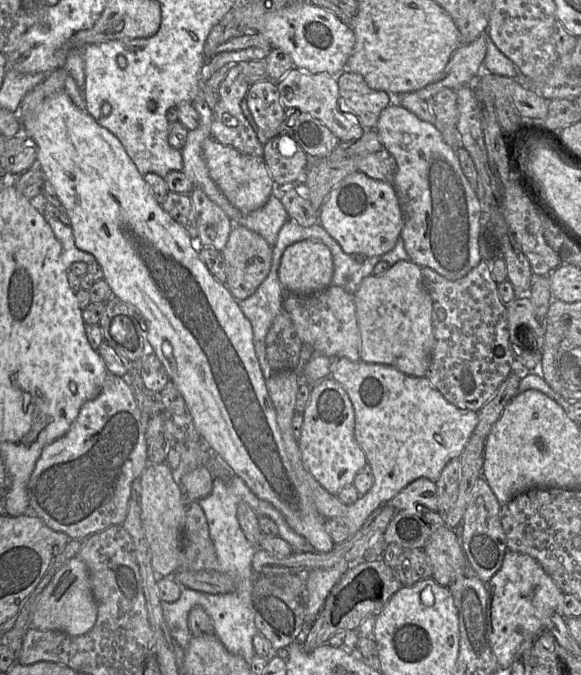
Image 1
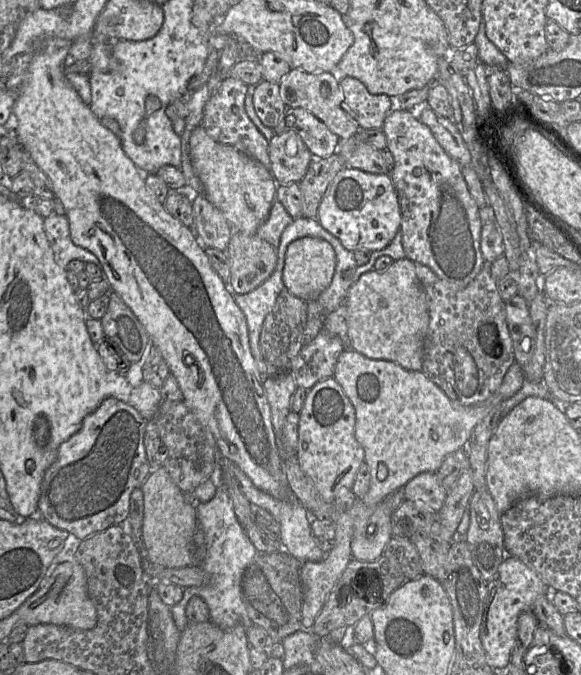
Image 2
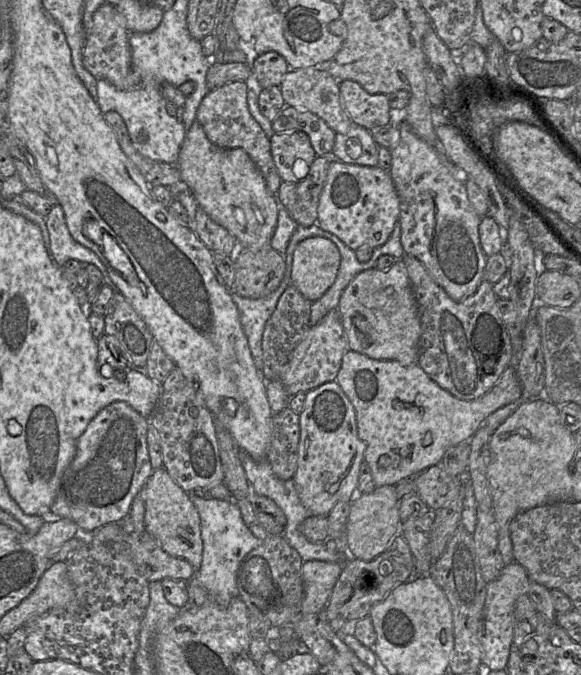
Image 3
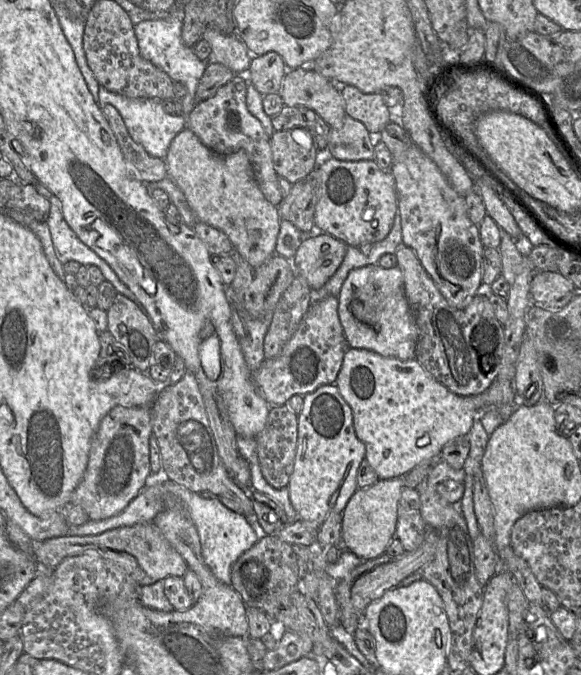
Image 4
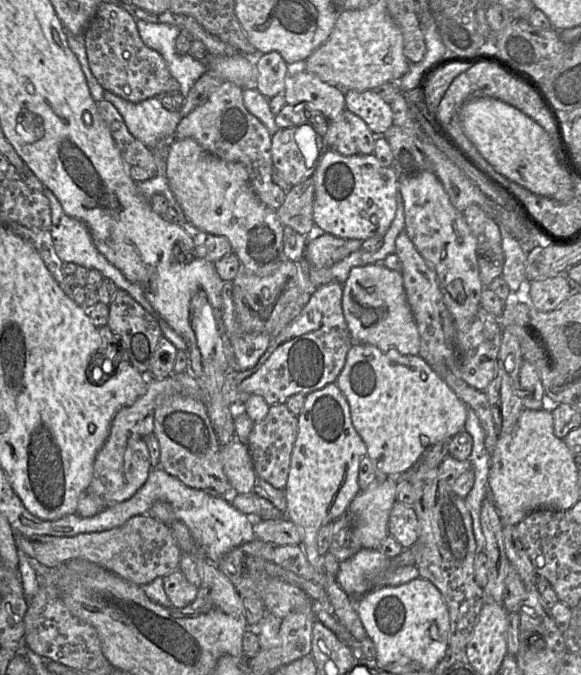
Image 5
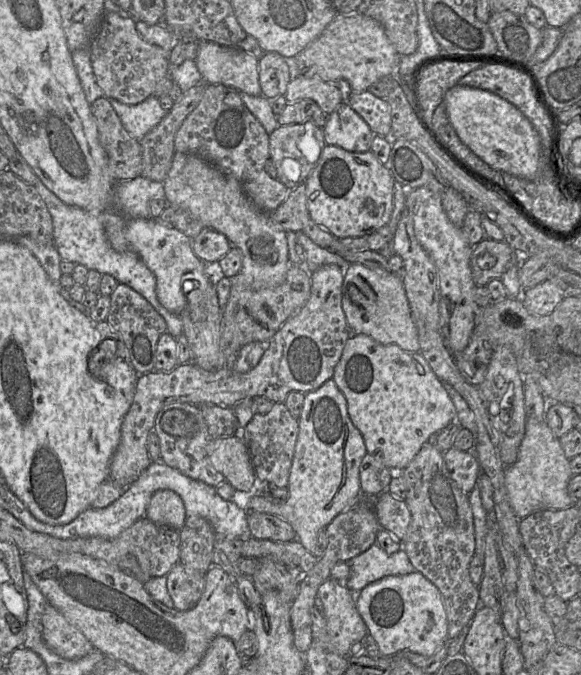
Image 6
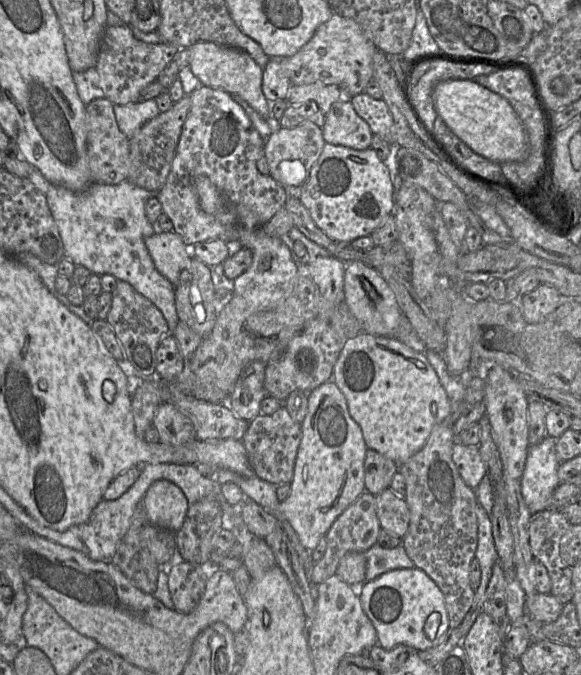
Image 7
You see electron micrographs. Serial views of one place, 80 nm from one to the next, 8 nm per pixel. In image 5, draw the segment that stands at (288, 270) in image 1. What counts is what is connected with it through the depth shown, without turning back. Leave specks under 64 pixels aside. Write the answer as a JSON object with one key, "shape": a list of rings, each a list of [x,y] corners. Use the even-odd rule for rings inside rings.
{"shape":[[[324,233],[306,242],[304,259],[316,269],[330,267],[351,253],[360,250],[362,242]]]}

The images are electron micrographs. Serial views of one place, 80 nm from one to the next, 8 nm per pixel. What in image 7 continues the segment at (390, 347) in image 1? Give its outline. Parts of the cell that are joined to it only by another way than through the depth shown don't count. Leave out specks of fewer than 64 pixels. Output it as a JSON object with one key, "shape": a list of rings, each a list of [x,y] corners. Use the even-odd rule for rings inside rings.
{"shape":[[[360,261],[345,262],[344,298],[345,302],[361,326],[361,331],[374,336],[395,338],[418,352],[425,352],[409,319],[400,309],[396,296],[387,282],[370,267]]]}

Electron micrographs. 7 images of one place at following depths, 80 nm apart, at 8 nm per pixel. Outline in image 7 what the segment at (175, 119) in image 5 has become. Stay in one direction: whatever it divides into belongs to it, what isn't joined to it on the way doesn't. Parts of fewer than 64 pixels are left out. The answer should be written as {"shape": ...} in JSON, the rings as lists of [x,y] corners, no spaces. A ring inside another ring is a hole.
{"shape":[[[155,99],[126,105],[113,104],[113,110],[120,131],[128,138],[134,136],[146,122],[161,113]]]}

